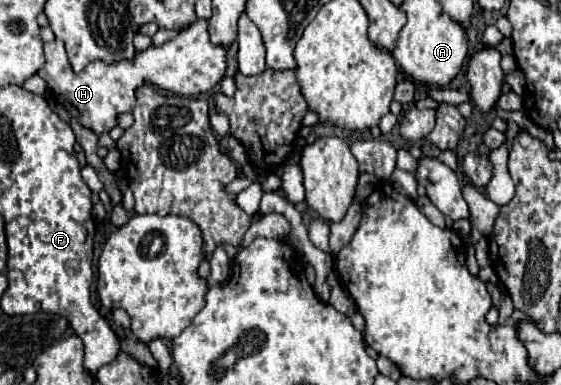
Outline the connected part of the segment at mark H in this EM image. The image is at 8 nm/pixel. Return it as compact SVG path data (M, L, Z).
M206 20L192 22L188 28L180 30L174 40L168 40L162 46L150 46L136 52L132 60L118 60L114 64L94 60L80 74L70 68L60 40L44 44L44 54L46 64L38 70L38 76L48 84L48 90L54 94L58 104L62 104L84 128L90 128L96 134L110 132L118 124L120 114L134 110L136 90L144 82L178 96L198 96L210 92L222 80L226 70L226 50L210 44Z

